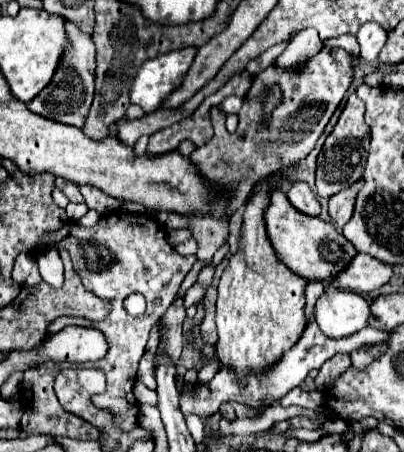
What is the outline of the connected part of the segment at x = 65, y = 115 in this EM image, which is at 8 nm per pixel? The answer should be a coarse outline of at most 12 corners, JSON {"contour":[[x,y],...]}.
{"contour":[[72,21],[70,47],[28,109],[82,127],[94,99],[96,49]]}

